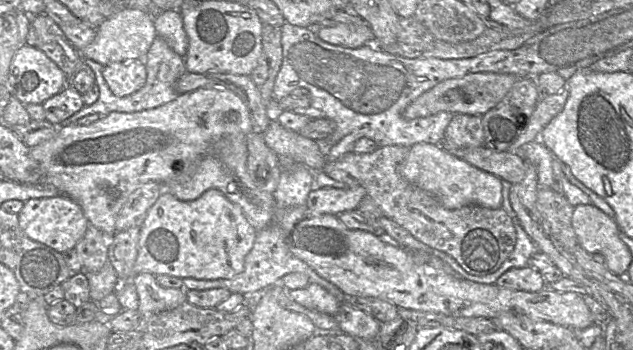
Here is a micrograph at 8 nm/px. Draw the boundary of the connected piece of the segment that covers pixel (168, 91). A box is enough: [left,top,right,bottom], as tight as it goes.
[58,37,187,127]

